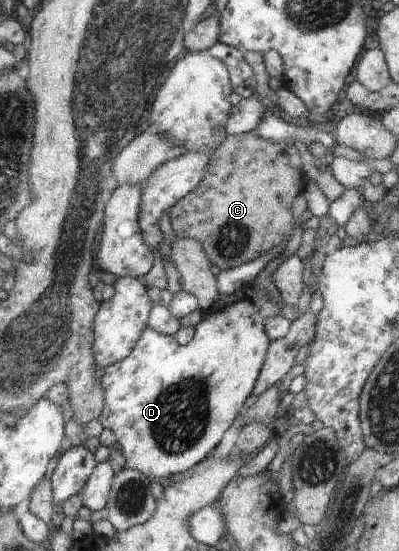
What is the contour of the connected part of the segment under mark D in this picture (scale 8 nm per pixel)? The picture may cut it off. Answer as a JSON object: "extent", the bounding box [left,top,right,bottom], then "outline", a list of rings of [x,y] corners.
{"extent":[98,279,284,483],"outline":[[[254,279],[231,296],[219,296],[217,306],[195,326],[194,339],[188,345],[177,345],[174,335],[158,334],[147,327],[125,360],[103,369],[100,378],[104,388],[104,408],[98,421],[114,434],[126,459],[125,469],[140,472],[150,480],[168,483],[209,456],[240,411],[245,409],[244,402],[254,391],[271,344],[264,330],[266,320],[282,316],[284,306],[282,294],[278,301],[271,300],[266,288],[256,284]]]}

